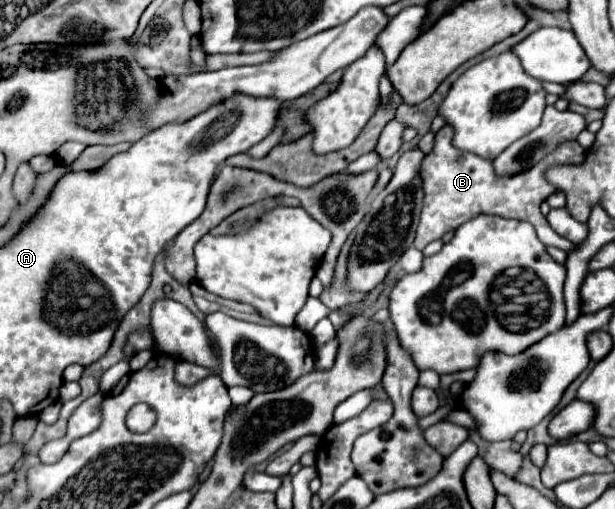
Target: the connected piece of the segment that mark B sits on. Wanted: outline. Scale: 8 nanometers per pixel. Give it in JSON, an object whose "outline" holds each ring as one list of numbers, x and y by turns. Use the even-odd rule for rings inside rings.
{"outline":[[444,125,436,133,434,149,422,161,420,173,422,173,422,181,424,181,424,207,422,207,420,225,418,225,416,239,414,239,416,249,422,251,430,241,442,239,444,233,448,233,450,229,458,229,462,223,474,219,480,213,528,221,536,229,536,235,544,245,554,245,554,247,560,247,564,251,572,251,576,247,574,243,566,241,564,237,560,237,558,233,554,233,550,229,546,217,540,213,540,203,546,201,546,197,556,191,544,179,544,171,550,165,580,163,586,157,586,151,580,147,578,141,560,143,558,149,548,153,542,161,538,161,534,167,530,167,524,173,498,175,494,171,494,165,490,159,484,159,484,157,478,157,474,153,466,153,466,151,456,149,452,145,452,137,454,137,454,127]]}

